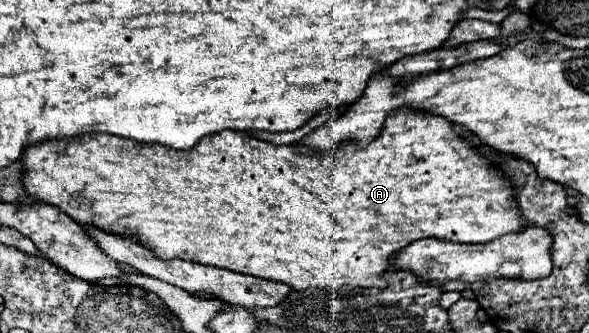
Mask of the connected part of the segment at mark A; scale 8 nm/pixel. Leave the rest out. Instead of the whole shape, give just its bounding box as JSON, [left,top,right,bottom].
[20,106,526,290]

